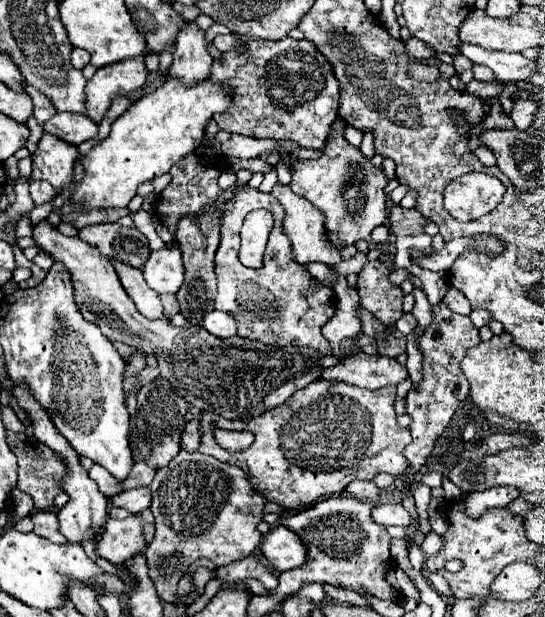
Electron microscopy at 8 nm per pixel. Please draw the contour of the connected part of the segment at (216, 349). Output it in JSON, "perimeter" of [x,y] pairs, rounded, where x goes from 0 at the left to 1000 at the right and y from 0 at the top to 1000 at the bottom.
{"perimeter":[[[83,357],[61,370],[61,386],[68,399],[90,408],[97,421],[116,425],[130,441],[138,483],[145,489],[145,502],[152,502],[152,515],[174,522],[200,551],[248,561],[270,577],[281,574],[292,587],[295,609],[365,665],[391,665],[409,677],[439,677],[453,684],[523,655],[545,632],[582,616],[589,596],[615,593],[622,587],[615,577],[578,574],[578,567],[483,561],[479,554],[461,554],[439,545],[398,548],[358,525],[325,532],[310,525],[306,515],[273,519],[251,506],[244,486],[226,470],[204,421],[185,415],[174,399],[156,395],[141,382],[116,382]]]}

